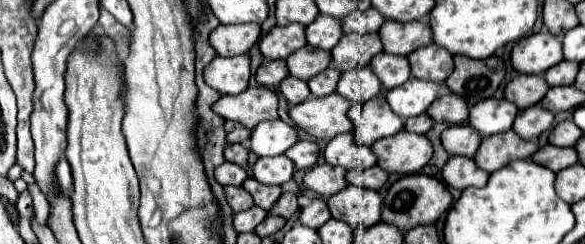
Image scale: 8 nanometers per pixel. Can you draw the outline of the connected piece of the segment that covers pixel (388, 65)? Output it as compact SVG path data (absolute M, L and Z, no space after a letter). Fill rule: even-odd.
M379 52L377 56L373 56L369 68L379 76L385 90L401 86L411 78L411 66L405 56Z

